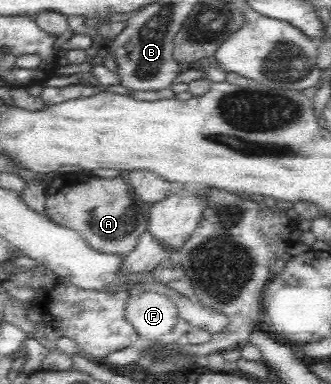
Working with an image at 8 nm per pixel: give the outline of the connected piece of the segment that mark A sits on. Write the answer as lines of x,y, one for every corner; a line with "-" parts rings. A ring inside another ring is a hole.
119,175
63,185
57,193
47,193
44,215
54,223
79,233
92,249
121,256
133,251
139,238
149,229
148,206
141,204
132,187

